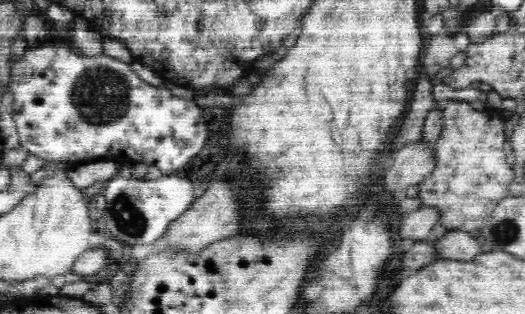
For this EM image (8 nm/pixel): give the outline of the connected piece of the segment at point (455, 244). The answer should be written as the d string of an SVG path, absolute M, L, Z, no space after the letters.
M448 230L441 239L434 238L434 245L440 258L470 260L480 254L480 245L476 238L462 230Z

